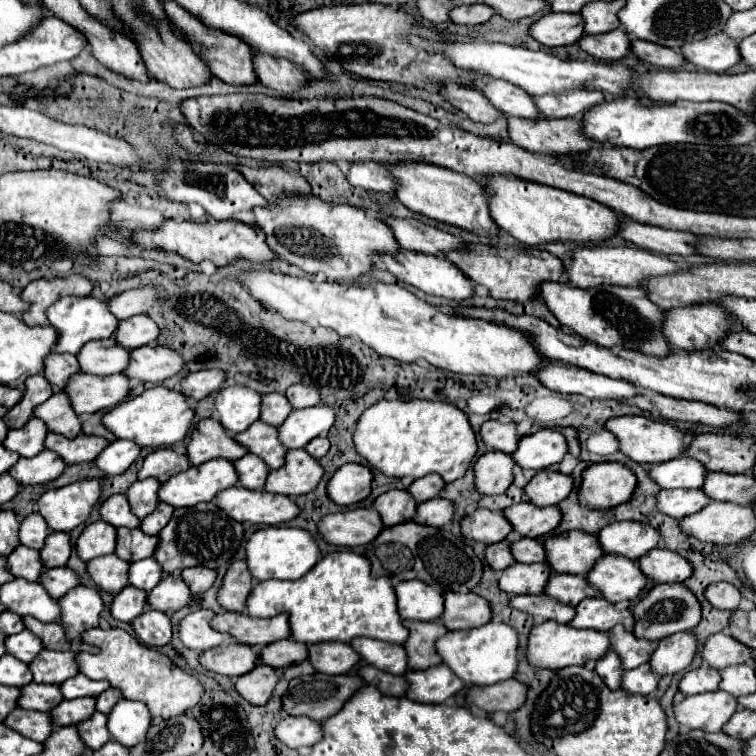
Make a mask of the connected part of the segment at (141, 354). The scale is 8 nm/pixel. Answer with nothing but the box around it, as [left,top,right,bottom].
[125,342,185,382]

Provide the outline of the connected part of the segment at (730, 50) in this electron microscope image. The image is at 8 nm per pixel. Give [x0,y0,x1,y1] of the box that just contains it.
[681,32,743,72]

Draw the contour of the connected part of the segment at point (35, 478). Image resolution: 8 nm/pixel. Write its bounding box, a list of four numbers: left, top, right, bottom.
[9,450,67,484]

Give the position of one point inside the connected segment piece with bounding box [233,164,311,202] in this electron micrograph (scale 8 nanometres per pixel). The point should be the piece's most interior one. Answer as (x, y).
(269, 181)

